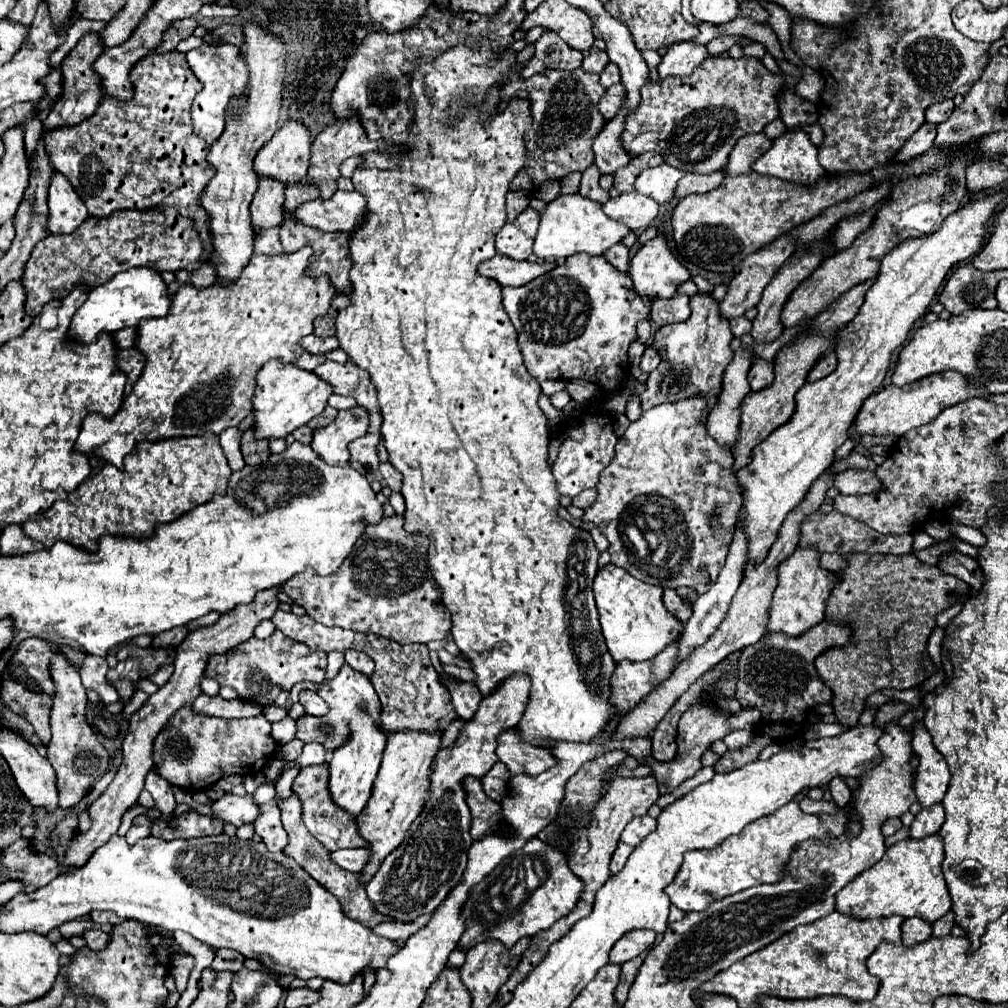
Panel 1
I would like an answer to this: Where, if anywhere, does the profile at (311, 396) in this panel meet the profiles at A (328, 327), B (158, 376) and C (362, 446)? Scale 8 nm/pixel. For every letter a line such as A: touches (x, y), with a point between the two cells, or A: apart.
A: apart
B: touches (257, 374)
C: apart

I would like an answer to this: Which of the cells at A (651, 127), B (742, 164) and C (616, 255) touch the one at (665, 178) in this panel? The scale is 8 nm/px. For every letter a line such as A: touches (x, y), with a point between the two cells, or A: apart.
A: touches (675, 167)
B: apart
C: apart

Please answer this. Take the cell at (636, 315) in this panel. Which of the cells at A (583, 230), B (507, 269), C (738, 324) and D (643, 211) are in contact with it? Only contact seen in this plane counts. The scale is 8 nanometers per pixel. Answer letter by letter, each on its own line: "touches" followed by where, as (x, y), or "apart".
A: touches (585, 252)
B: touches (529, 281)
C: apart
D: apart

